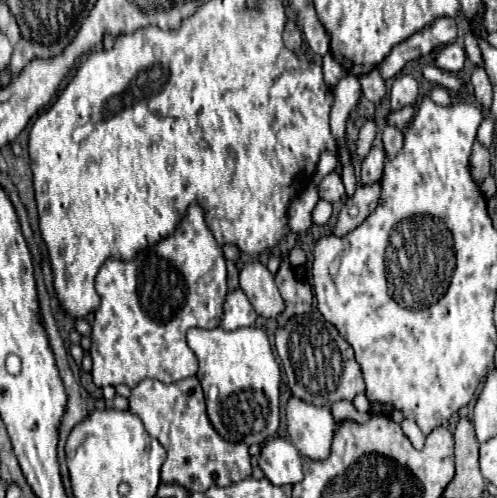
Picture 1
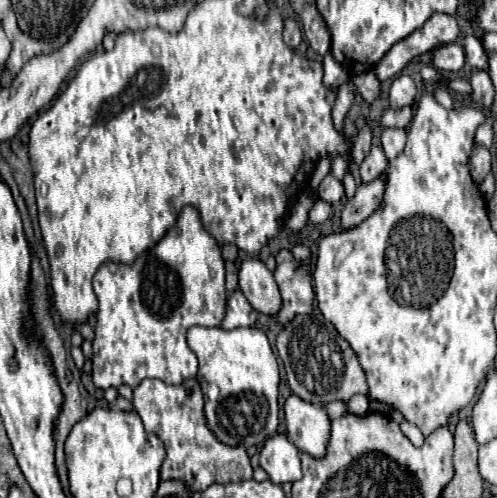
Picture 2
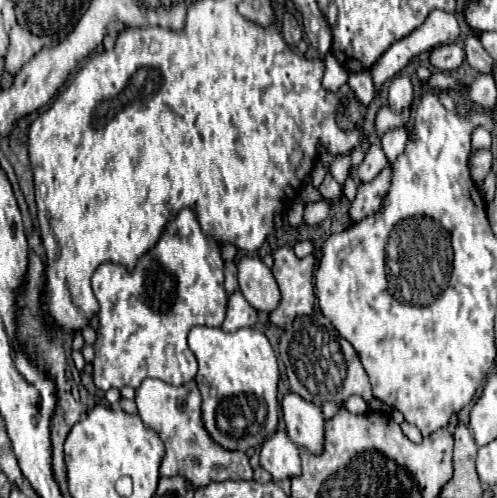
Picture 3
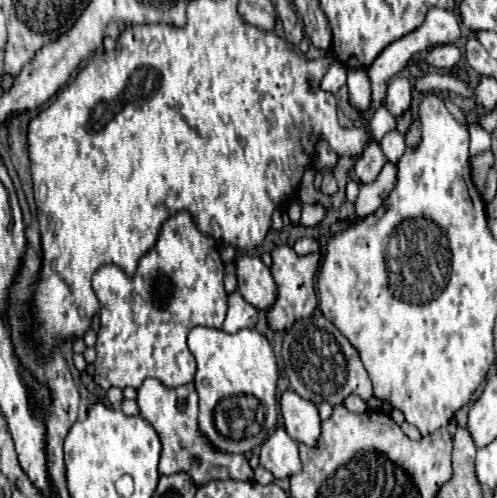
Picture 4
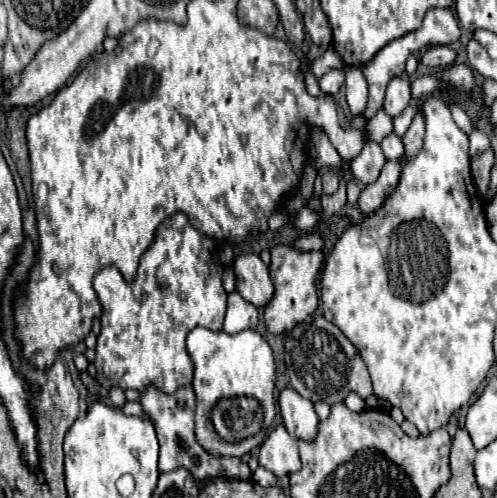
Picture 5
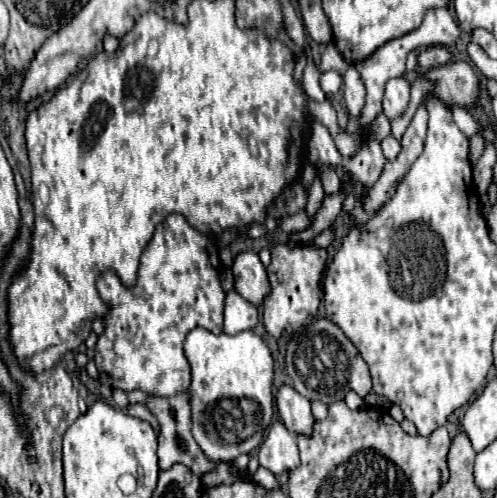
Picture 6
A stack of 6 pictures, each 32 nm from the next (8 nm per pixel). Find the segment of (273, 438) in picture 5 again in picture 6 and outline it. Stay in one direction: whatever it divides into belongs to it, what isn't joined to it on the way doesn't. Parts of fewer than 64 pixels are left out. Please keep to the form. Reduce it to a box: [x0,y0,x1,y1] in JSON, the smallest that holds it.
[258,422,300,476]

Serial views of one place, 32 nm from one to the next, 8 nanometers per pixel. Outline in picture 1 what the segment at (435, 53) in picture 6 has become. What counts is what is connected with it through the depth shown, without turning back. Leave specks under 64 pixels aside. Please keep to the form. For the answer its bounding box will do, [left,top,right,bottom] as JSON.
[436,42,466,72]

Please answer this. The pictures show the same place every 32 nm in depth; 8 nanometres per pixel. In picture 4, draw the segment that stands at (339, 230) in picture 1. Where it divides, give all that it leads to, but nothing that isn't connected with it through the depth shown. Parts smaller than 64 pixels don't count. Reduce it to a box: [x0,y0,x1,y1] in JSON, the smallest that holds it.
[356,162,396,218]

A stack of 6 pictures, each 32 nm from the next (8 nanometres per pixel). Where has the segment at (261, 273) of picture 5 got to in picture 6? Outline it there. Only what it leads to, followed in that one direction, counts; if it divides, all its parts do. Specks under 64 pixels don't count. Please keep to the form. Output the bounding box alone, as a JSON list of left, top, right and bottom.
[232,250,270,306]

